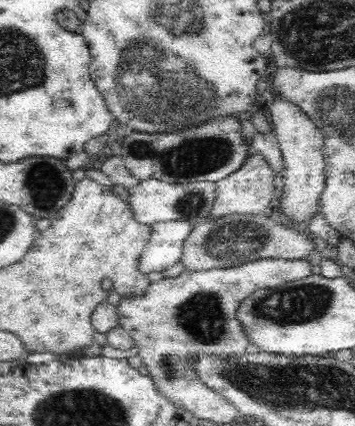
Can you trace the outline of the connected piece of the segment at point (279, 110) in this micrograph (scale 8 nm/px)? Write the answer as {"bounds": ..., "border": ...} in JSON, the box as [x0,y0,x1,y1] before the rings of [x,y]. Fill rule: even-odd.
{"bounds":[270,95,326,224],"border":[[[274,95],[270,108],[272,131],[276,135],[285,164],[285,171],[280,176],[284,187],[280,199],[280,209],[284,216],[298,224],[310,224],[310,220],[320,213],[320,194],[326,187],[325,167],[322,156],[323,136],[318,126],[298,106]]]}

